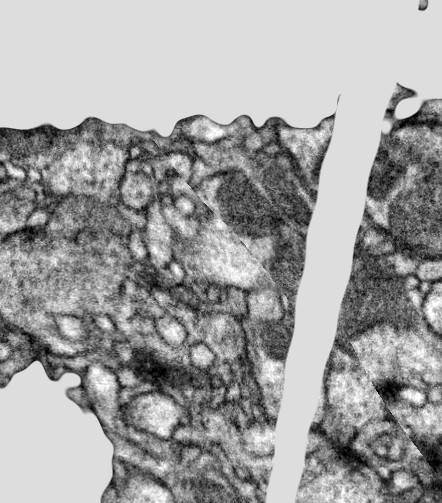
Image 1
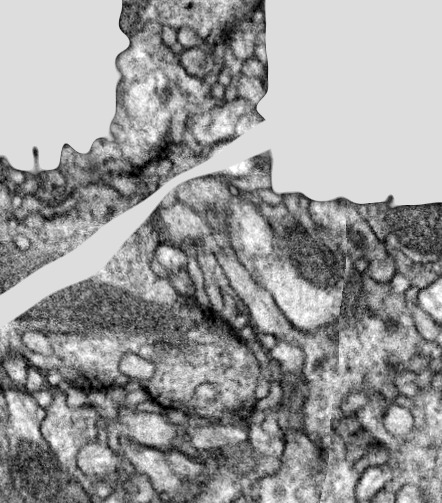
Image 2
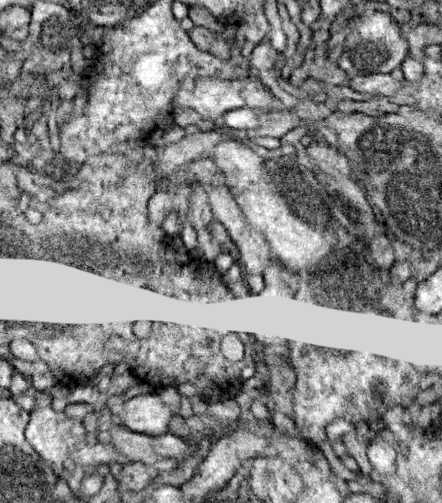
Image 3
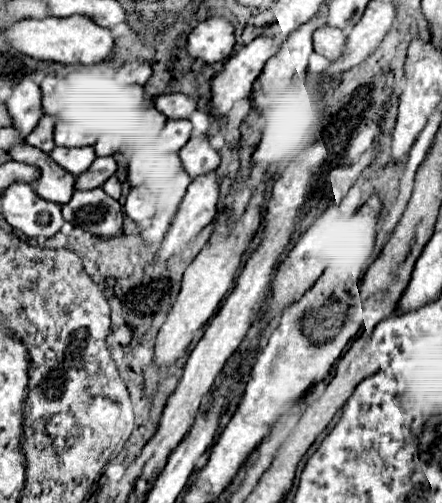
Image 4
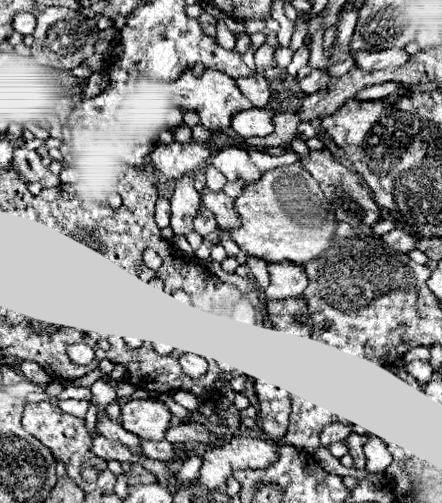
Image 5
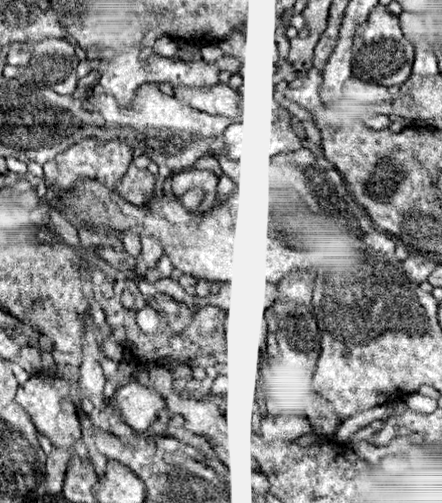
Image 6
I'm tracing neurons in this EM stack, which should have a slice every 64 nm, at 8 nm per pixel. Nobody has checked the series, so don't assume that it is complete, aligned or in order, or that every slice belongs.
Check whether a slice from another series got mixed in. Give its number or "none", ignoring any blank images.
4

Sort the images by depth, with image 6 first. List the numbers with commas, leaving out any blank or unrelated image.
6, 1, 5, 3, 2

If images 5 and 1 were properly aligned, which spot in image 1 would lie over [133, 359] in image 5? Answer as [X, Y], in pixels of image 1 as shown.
[142, 346]

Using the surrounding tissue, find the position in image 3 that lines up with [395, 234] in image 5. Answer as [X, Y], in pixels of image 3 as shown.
[386, 240]

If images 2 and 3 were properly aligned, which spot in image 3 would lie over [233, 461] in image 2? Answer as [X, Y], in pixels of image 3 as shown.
[225, 442]

